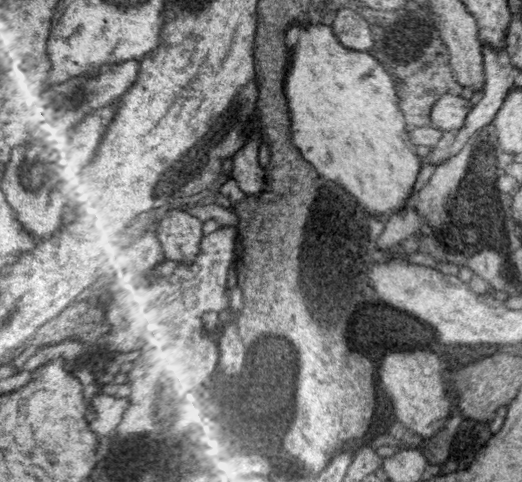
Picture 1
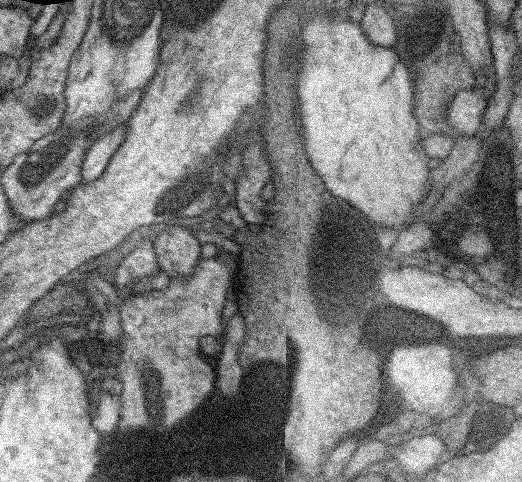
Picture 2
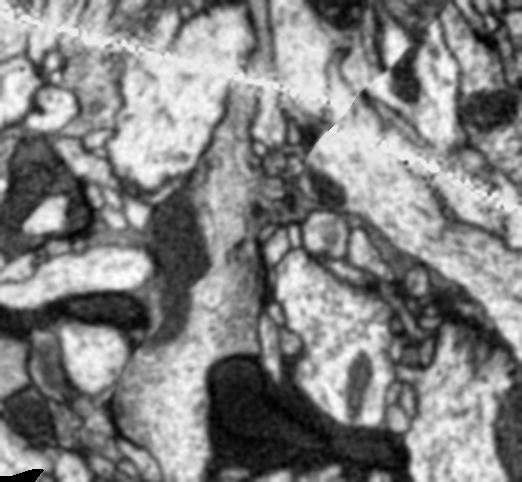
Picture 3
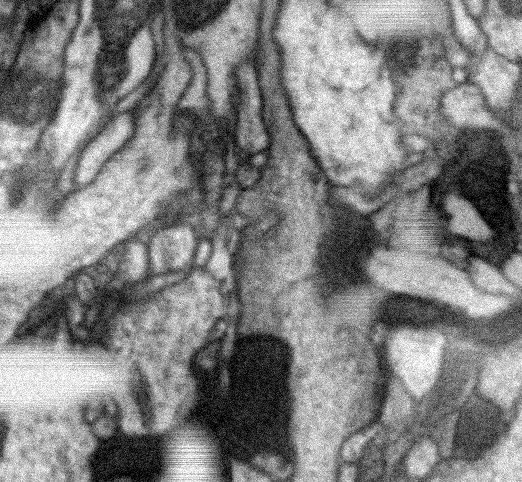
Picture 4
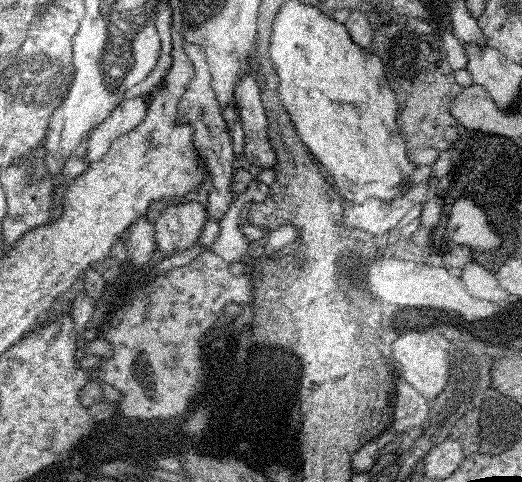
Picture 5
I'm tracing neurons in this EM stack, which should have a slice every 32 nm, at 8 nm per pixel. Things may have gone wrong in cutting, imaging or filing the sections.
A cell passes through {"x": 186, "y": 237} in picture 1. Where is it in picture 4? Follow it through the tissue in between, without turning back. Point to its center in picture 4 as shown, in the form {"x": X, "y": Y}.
{"x": 174, "y": 248}

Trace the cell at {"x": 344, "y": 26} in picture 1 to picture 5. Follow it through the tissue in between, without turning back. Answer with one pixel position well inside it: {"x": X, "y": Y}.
{"x": 359, "y": 28}

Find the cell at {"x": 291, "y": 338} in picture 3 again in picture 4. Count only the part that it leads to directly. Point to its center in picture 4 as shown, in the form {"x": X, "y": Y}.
{"x": 207, "y": 359}

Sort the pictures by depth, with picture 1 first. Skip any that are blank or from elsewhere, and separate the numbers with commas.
1, 2, 3, 4, 5

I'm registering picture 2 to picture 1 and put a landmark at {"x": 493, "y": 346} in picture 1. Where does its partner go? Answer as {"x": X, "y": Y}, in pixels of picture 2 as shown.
{"x": 503, "y": 339}

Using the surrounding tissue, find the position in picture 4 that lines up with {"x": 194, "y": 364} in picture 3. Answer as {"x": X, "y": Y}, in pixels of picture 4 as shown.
{"x": 304, "y": 341}

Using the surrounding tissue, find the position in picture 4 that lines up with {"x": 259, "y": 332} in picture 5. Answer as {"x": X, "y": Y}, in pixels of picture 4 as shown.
{"x": 243, "y": 321}

